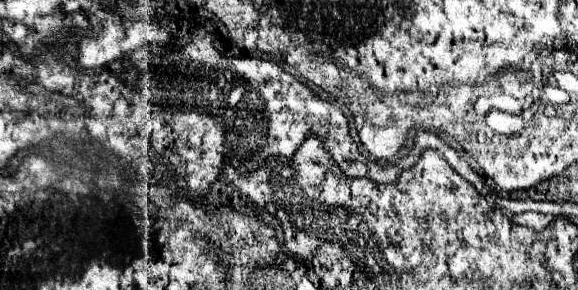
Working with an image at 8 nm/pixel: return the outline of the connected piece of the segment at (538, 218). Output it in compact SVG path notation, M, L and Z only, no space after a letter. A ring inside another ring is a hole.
M523 212L523 214L513 214L513 222L521 224L521 226L529 226L537 232L541 232L545 226L551 224L551 220L555 220L557 216L551 214L539 214L539 212Z

